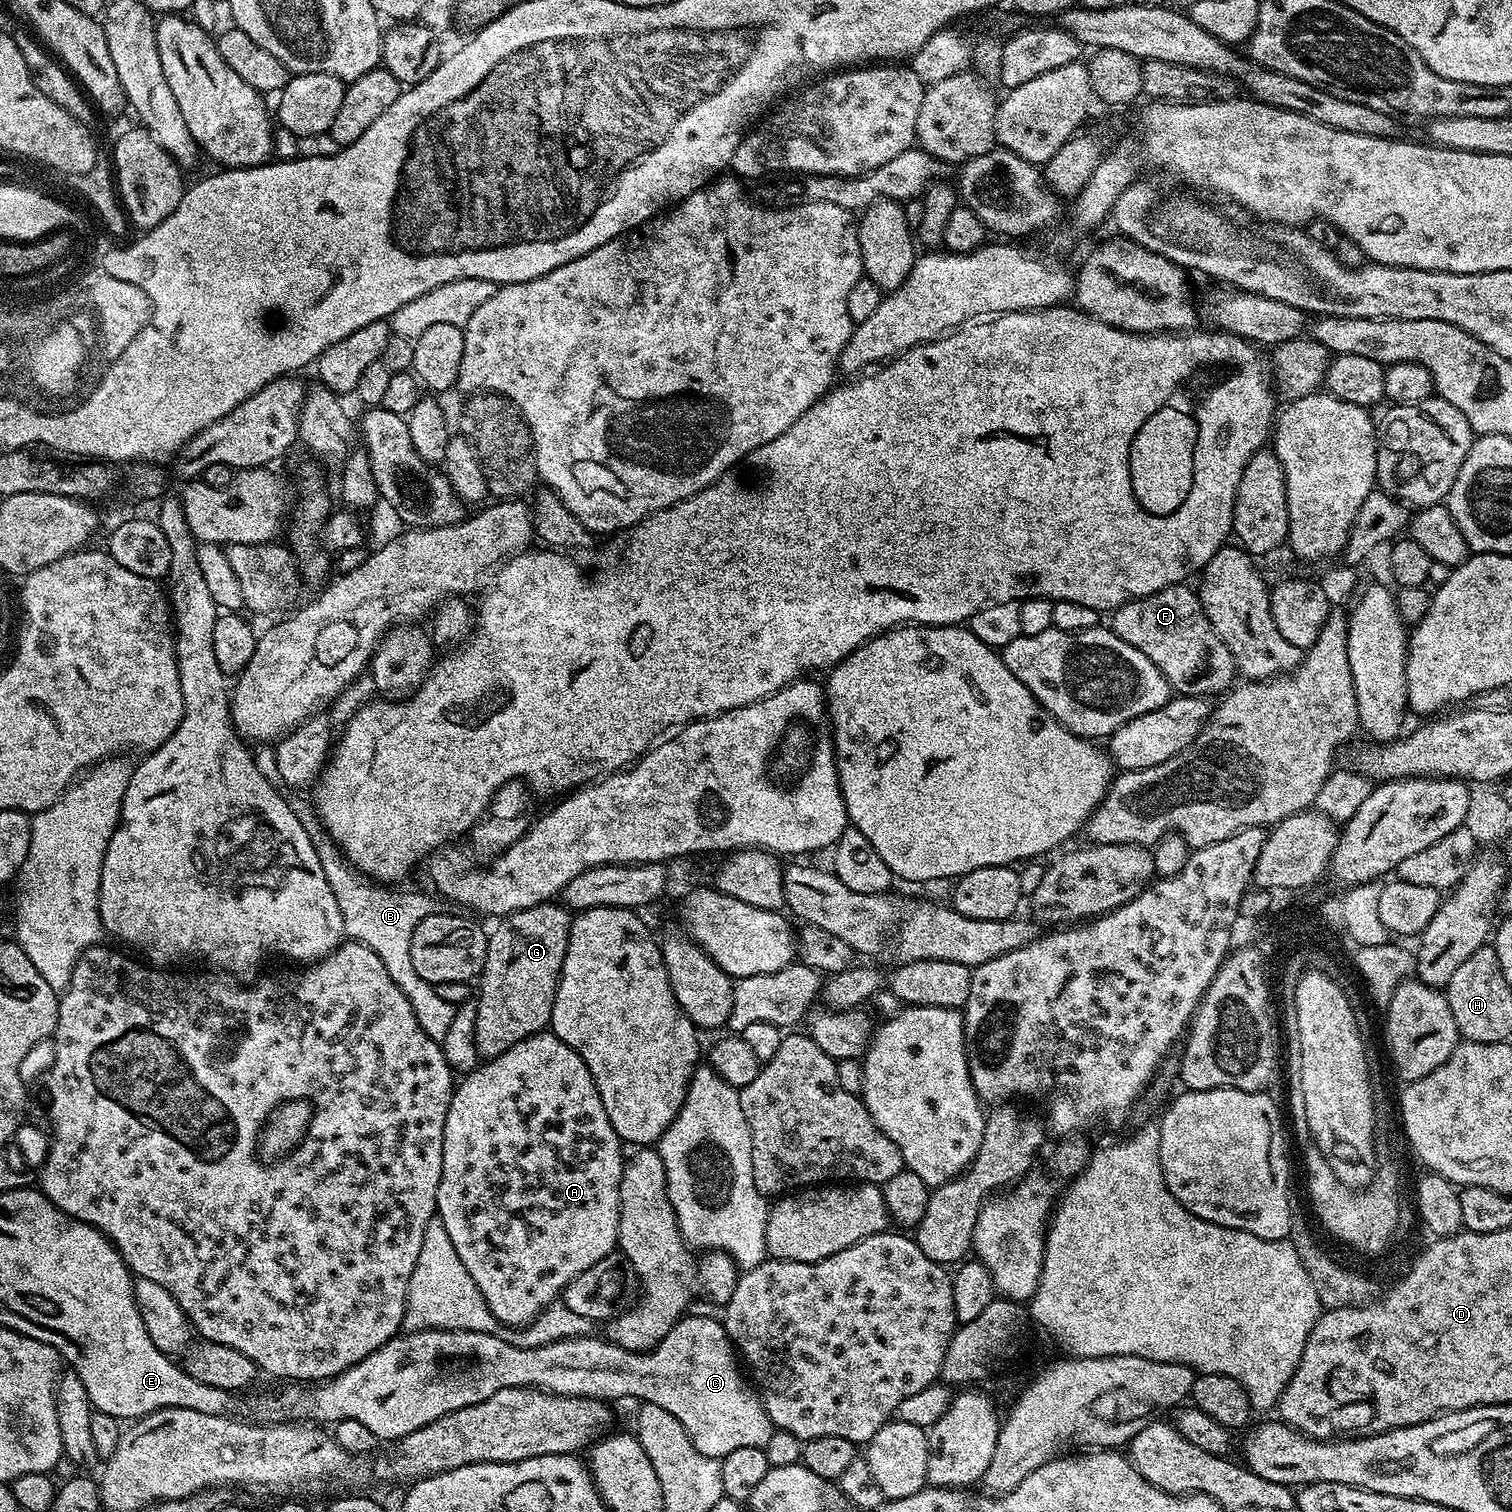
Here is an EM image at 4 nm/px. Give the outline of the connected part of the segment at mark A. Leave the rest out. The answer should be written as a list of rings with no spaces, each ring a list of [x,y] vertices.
[[[551,1030],[535,1032],[530,1038],[522,1038],[522,1042],[514,1042],[510,1050],[495,1056],[493,1060],[484,1060],[461,1080],[464,1081],[455,1085],[446,1114],[442,1138],[442,1178],[438,1182],[436,1216],[442,1226],[446,1226],[446,1234],[450,1234],[450,1242],[454,1242],[454,1250],[458,1250],[462,1266],[466,1266],[470,1278],[474,1278],[474,1286],[478,1286],[482,1298],[486,1298],[492,1317],[501,1325],[509,1324],[509,1329],[516,1330],[536,1319],[536,1315],[547,1304],[553,1303],[567,1284],[582,1274],[582,1270],[590,1270],[590,1266],[617,1251],[622,1215],[620,1183],[626,1156],[620,1153],[621,1138],[614,1126],[610,1126],[610,1118],[606,1118],[606,1106],[602,1106],[598,1086],[590,1070],[586,1070],[586,1062],[582,1062],[578,1053],[566,1046],[566,1042],[562,1042]]]

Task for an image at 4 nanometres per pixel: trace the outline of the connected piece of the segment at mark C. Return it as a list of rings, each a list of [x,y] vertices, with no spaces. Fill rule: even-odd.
[[[685,1315],[650,1352],[626,1350],[607,1338],[599,1340],[596,1334],[555,1340],[537,1348],[519,1348],[512,1344],[511,1339],[504,1337],[503,1340],[496,1332],[427,1328],[425,1332],[405,1331],[393,1336],[381,1348],[374,1350],[374,1354],[362,1358],[362,1362],[339,1372],[330,1380],[306,1389],[296,1382],[296,1400],[305,1400],[305,1415],[317,1425],[332,1426],[338,1420],[357,1420],[368,1427],[377,1441],[395,1442],[450,1414],[457,1407],[474,1406],[482,1402],[482,1398],[490,1398],[490,1394],[498,1394],[498,1390],[507,1388],[534,1388],[559,1396],[585,1396],[605,1402],[628,1400],[633,1396],[636,1402],[670,1410],[670,1414],[682,1422],[694,1447],[706,1454],[706,1458],[721,1461],[726,1454],[739,1450],[741,1446],[765,1449],[774,1431],[770,1414],[766,1414],[764,1403],[760,1400],[760,1392],[746,1376],[744,1381],[743,1375],[737,1349],[726,1334],[723,1323],[712,1316]]]

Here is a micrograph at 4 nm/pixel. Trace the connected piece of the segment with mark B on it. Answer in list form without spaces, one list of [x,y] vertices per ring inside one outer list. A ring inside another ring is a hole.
[[[300,798],[291,799],[289,804],[294,814],[298,815],[298,820],[302,822],[303,829],[310,834],[326,882],[329,883],[330,890],[337,899],[345,937],[370,946],[378,954],[386,967],[386,972],[410,1002],[423,1032],[431,1040],[440,1042],[446,1036],[454,1019],[457,1005],[439,998],[434,985],[419,977],[414,962],[410,959],[410,945],[414,930],[423,918],[438,912],[440,904],[437,904],[430,895],[422,892],[392,892],[396,890],[363,880],[359,873],[349,866],[343,852],[325,831],[316,815],[315,807],[309,801],[307,803]]]

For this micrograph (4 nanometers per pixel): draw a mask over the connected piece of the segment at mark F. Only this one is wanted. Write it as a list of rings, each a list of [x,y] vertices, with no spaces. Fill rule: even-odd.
[[[1187,583],[1175,584],[1126,602],[1111,613],[1110,631],[1122,638],[1122,642],[1130,642],[1134,650],[1142,650],[1142,654],[1146,654],[1146,658],[1150,658],[1150,662],[1162,670],[1173,693],[1219,697],[1233,687],[1238,676],[1236,663],[1230,650],[1226,650],[1222,638],[1218,638],[1210,626],[1200,605],[1199,595],[1188,587]]]

